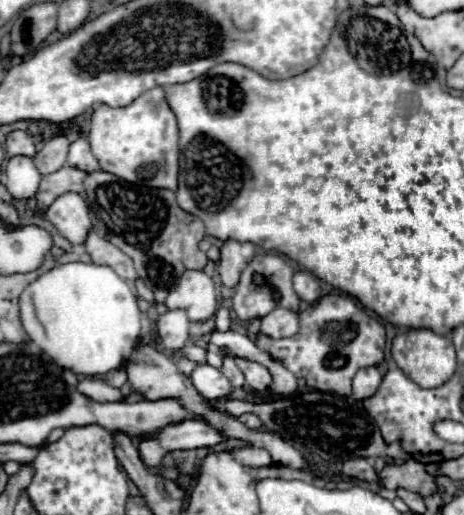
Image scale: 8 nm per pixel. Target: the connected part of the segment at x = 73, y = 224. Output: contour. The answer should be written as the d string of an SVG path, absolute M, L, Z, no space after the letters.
M75 192L59 196L49 206L45 216L73 246L85 244L85 236L89 236L89 232L93 230L87 202Z

